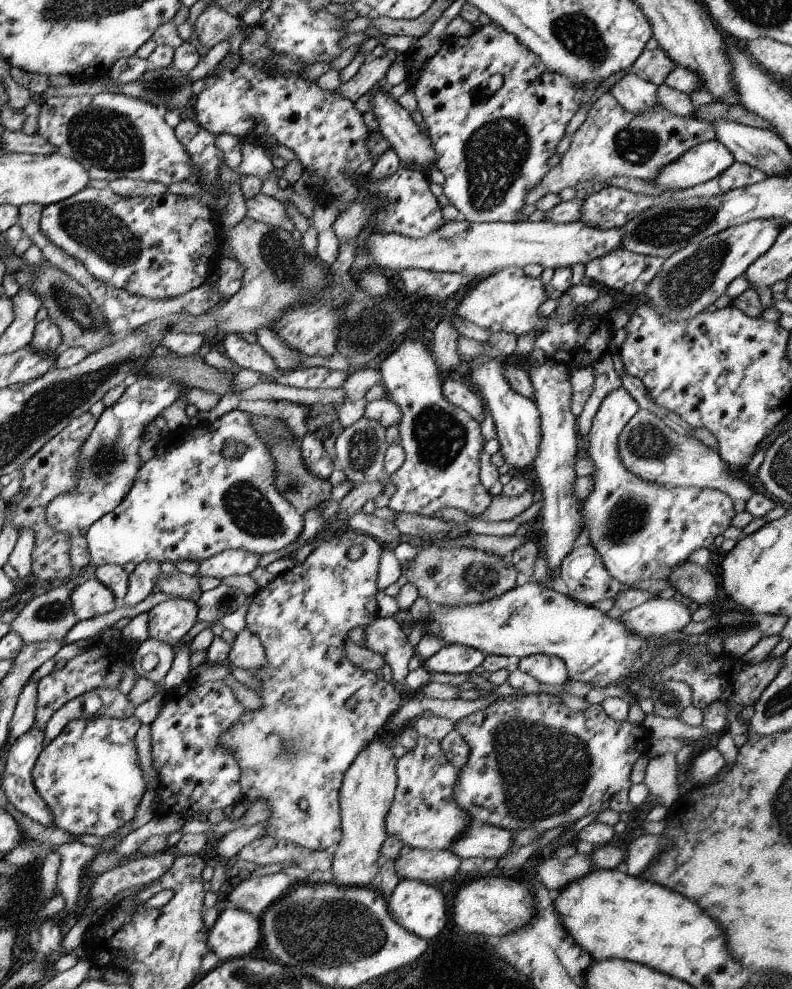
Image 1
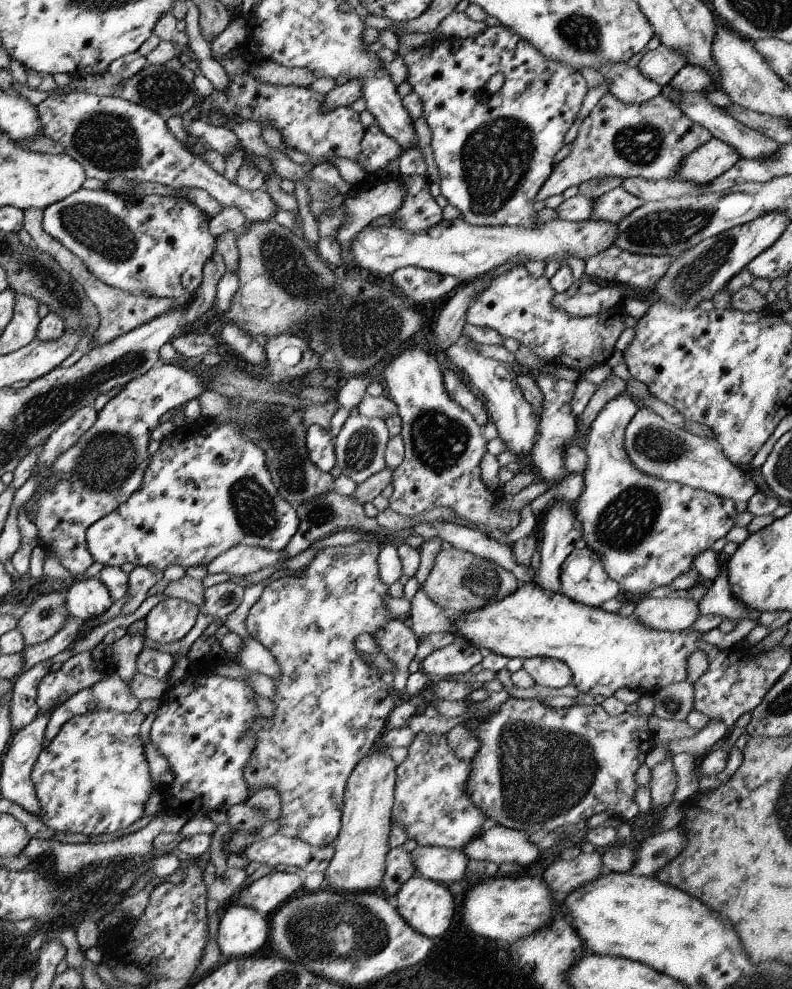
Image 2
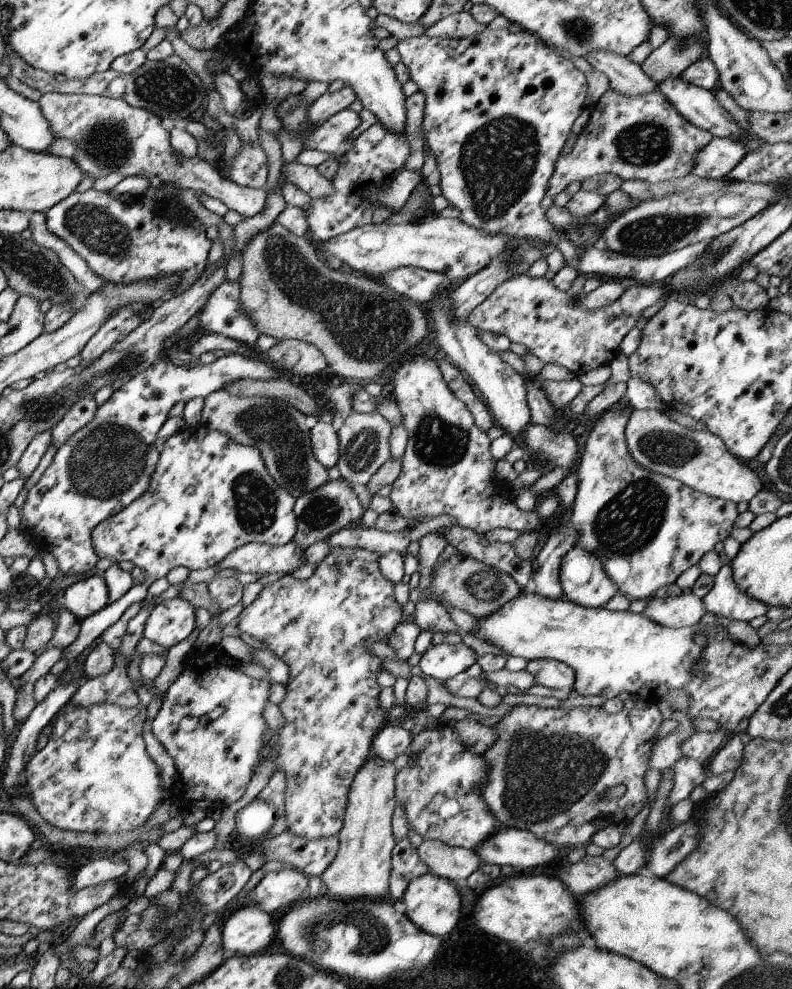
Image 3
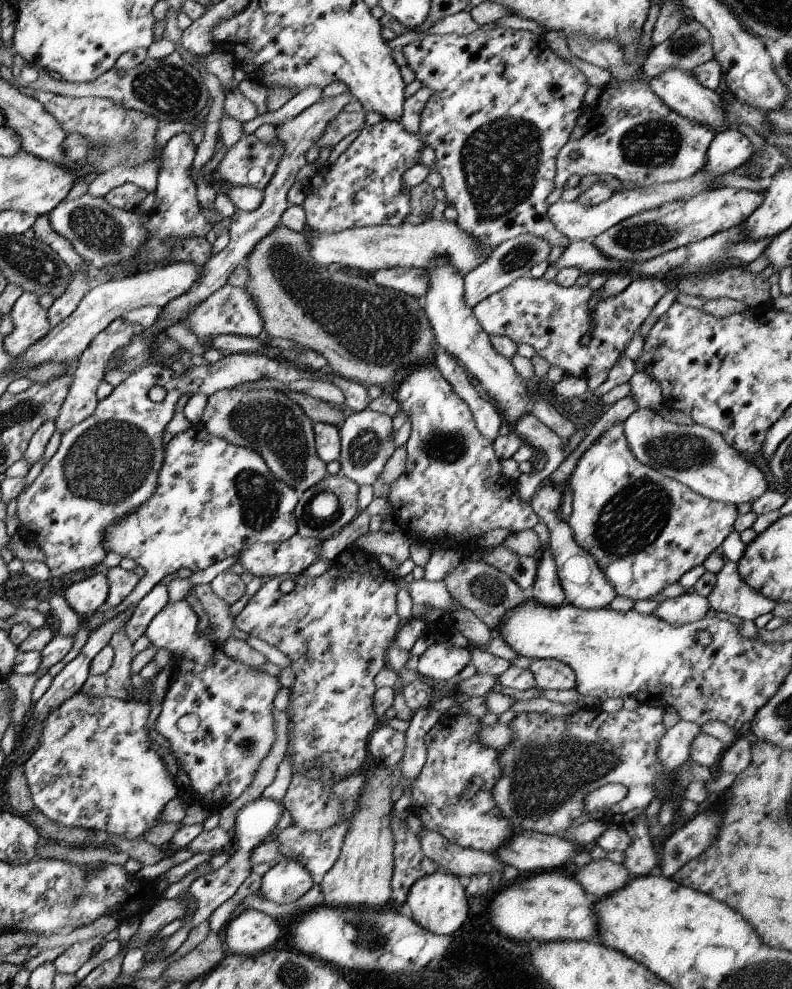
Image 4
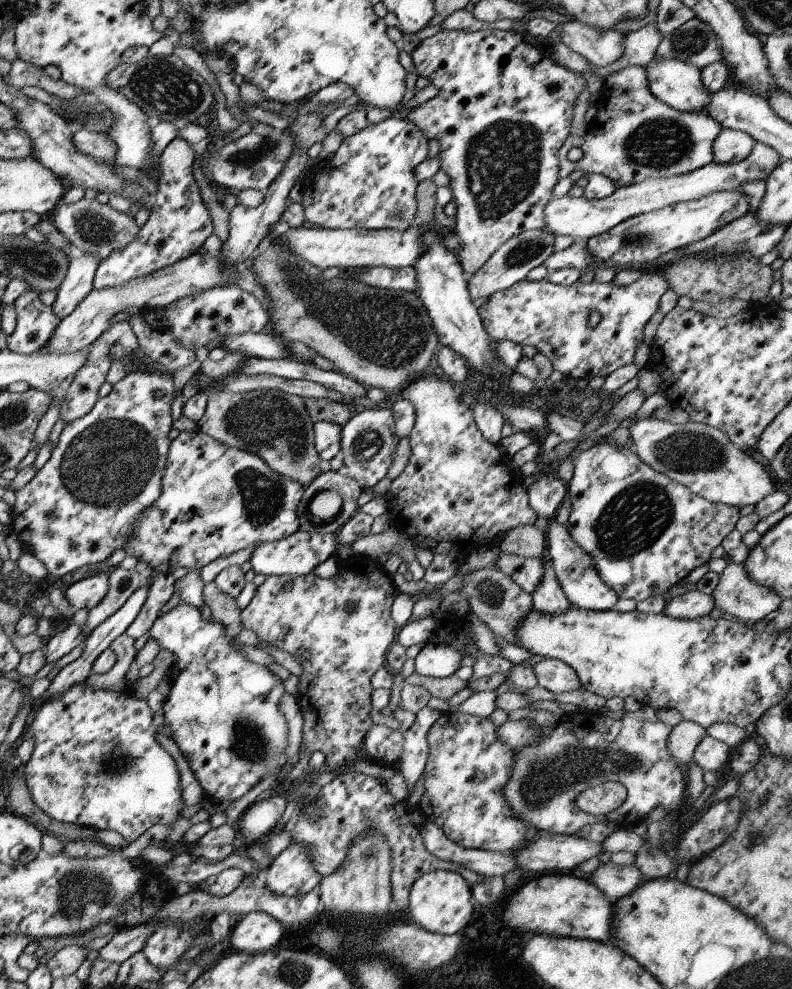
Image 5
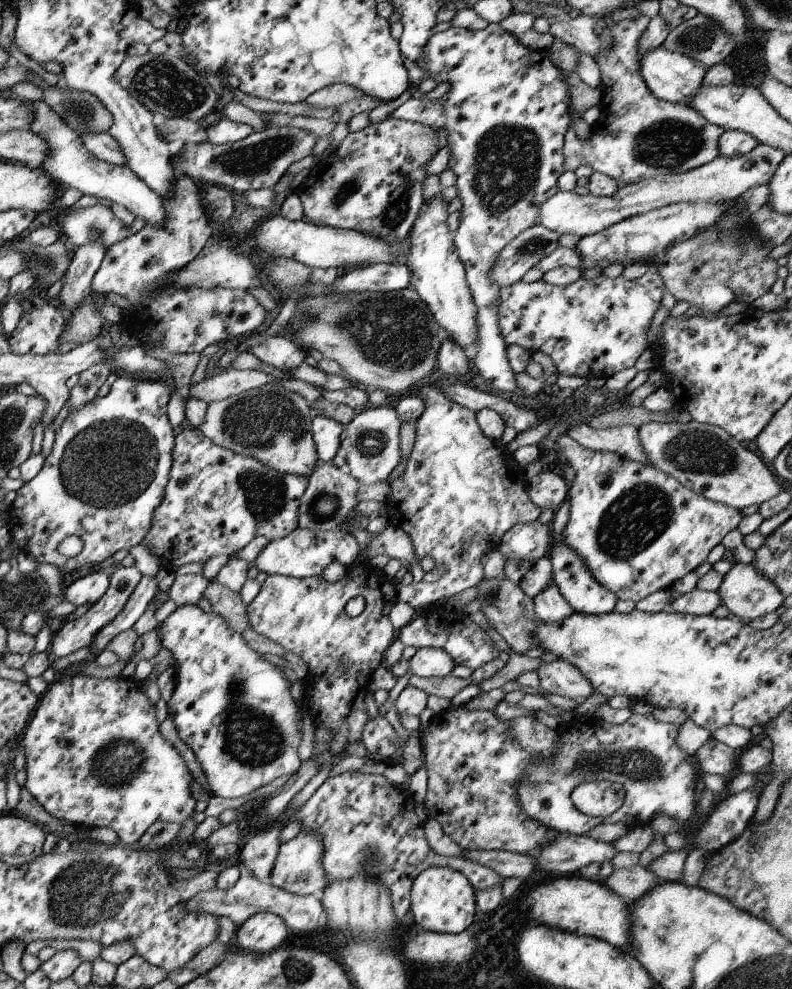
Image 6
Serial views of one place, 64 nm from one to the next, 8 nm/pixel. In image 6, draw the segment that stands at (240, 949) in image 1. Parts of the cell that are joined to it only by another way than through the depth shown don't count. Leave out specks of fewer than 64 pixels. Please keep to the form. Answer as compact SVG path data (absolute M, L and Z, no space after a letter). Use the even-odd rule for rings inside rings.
M271 912L255 914L247 918L237 930L235 940L237 946L245 952L273 952L277 950L289 936L289 928L281 916Z

